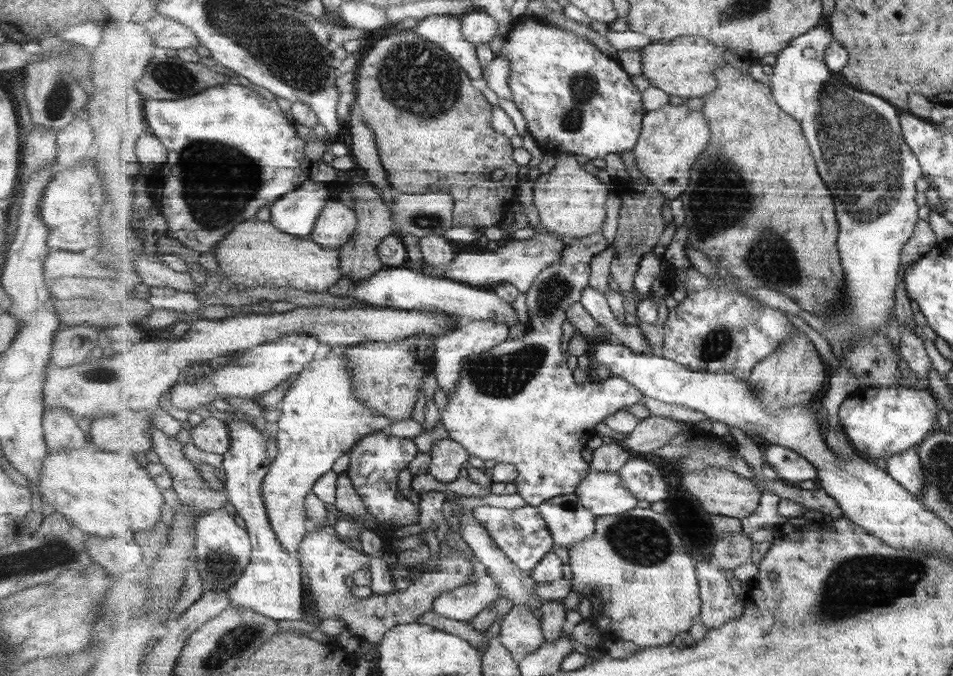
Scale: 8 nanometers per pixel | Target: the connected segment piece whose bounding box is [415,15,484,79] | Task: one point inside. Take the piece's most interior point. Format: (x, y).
(447, 30)

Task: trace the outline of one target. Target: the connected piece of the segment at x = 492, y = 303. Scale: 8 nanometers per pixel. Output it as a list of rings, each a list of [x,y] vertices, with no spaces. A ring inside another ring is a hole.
[[[409,266],[387,267],[364,282],[355,284],[354,291],[350,297],[381,308],[446,312],[461,317],[463,321],[496,320],[499,324],[508,324],[509,327],[519,322],[513,304],[499,298],[492,287],[474,287],[445,278],[431,277]]]

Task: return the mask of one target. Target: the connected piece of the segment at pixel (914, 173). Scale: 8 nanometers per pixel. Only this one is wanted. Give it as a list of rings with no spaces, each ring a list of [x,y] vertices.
[[[829,22],[818,24],[806,35],[793,39],[786,49],[776,55],[777,62],[774,64],[774,74],[769,76],[769,85],[777,104],[800,120],[804,136],[815,154],[819,172],[837,200],[837,218],[841,220],[837,244],[845,275],[844,300],[850,303],[844,306],[845,310],[828,319],[807,311],[800,311],[798,316],[828,341],[834,356],[842,364],[845,351],[851,347],[855,337],[869,331],[885,330],[895,310],[902,254],[905,245],[916,232],[916,224],[920,222],[919,204],[915,200],[915,194],[917,181],[923,178],[923,172],[917,155],[903,137],[901,110],[880,96],[851,88],[851,84],[843,85],[843,82],[835,79],[835,74],[825,62],[825,51],[834,40],[836,38]]]

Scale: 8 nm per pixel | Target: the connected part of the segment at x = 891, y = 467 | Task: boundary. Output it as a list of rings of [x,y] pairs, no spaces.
[[[919,446],[913,447],[886,459],[886,472],[918,498],[924,494],[926,487],[919,449]]]

